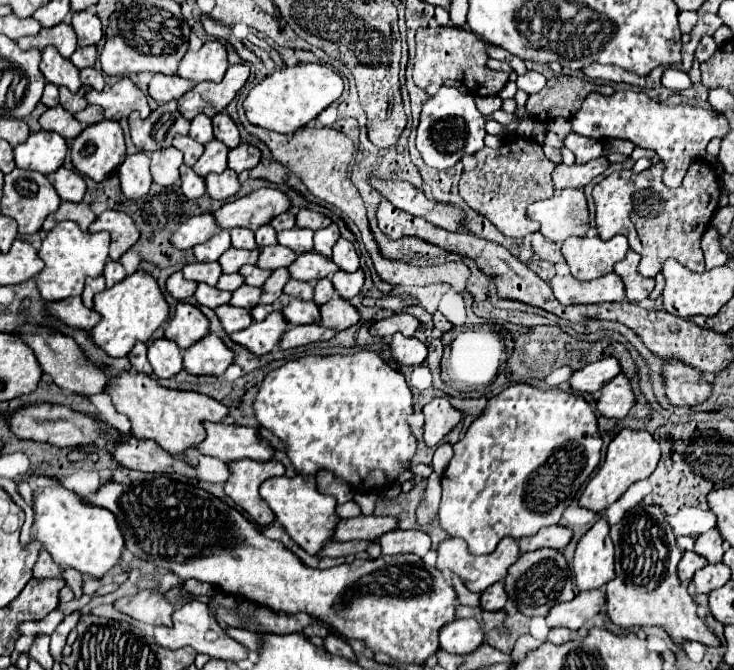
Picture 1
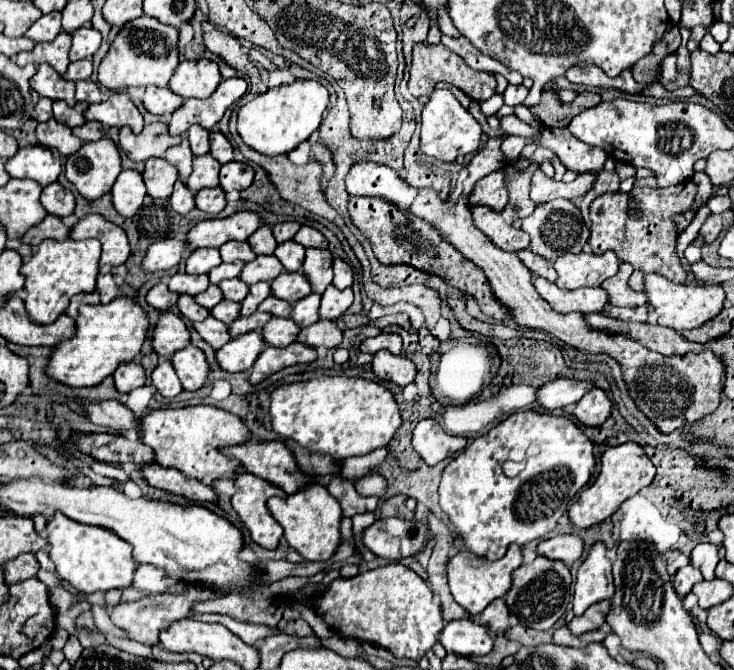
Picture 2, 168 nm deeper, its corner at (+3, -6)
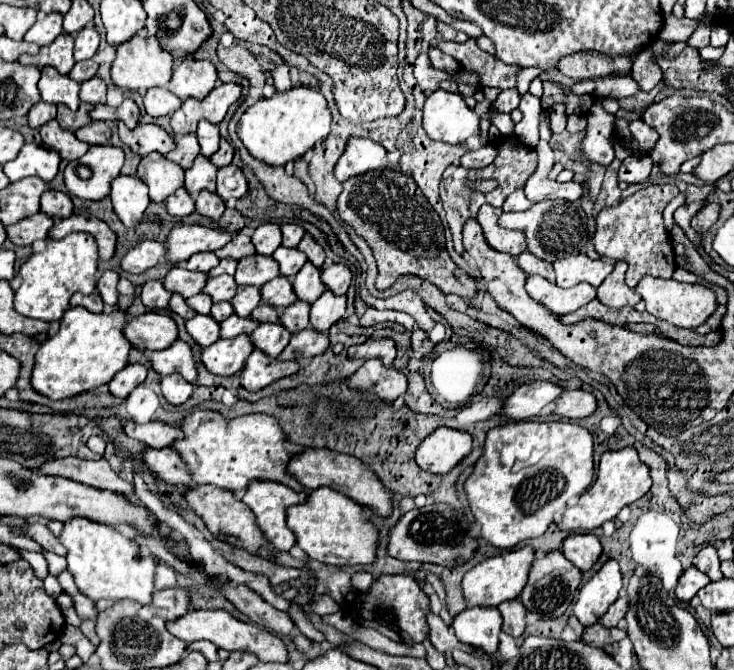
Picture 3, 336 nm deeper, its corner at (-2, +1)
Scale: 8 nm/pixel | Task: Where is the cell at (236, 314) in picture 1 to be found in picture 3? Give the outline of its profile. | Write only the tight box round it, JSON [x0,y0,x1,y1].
[186,316,220,348]

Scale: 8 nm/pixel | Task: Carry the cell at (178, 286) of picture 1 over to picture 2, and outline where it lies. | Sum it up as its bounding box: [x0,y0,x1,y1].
[147,281,179,311]

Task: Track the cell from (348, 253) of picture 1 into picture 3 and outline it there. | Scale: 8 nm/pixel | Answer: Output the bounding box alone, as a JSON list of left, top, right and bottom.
[322,264,352,296]

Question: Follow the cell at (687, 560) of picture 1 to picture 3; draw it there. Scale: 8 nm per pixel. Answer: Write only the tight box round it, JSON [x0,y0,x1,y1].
[674,566,710,602]

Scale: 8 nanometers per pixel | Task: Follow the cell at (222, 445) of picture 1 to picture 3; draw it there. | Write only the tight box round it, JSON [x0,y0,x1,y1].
[288,450,392,518]

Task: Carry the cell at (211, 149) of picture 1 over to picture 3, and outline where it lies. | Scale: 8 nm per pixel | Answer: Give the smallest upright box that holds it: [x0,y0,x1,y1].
[184,156,216,198]

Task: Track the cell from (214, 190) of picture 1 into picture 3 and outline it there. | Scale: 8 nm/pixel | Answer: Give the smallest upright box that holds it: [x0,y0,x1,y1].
[196,192,226,220]

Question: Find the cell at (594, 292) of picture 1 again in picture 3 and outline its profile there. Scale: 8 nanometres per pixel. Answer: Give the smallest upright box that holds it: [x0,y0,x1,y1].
[526,276,596,316]

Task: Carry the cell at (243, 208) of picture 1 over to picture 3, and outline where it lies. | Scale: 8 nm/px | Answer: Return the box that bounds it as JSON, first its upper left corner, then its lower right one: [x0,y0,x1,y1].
[166,226,234,264]

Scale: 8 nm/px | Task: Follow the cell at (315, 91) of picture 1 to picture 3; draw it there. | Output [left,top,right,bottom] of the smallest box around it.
[238,86,332,166]

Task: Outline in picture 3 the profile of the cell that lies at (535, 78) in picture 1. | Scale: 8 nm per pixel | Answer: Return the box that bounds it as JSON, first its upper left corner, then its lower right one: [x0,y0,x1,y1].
[488,88,520,118]

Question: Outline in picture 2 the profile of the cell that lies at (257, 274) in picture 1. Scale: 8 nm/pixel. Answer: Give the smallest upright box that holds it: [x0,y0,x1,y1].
[219,277,249,303]

